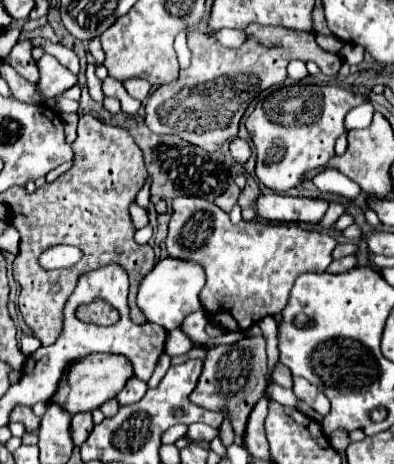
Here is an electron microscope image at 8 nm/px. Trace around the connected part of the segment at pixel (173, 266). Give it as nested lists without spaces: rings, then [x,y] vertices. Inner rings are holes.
[[[165,257],[153,267],[153,271],[149,271],[149,275],[143,277],[137,293],[137,307],[143,311],[149,323],[157,323],[165,331],[171,331],[181,327],[183,319],[189,313],[201,309],[199,291],[203,289],[203,285],[205,285],[205,273],[199,265]]]

